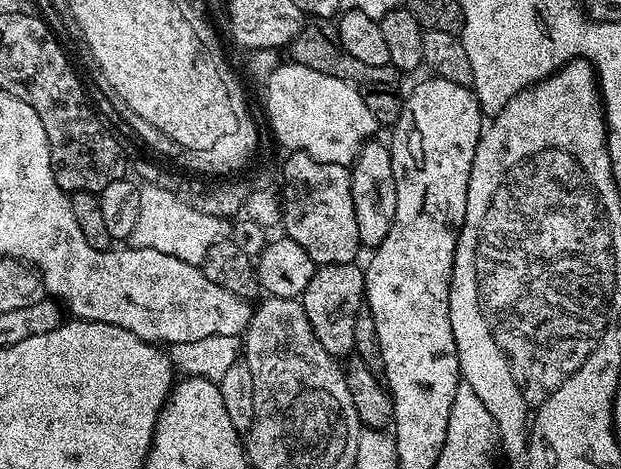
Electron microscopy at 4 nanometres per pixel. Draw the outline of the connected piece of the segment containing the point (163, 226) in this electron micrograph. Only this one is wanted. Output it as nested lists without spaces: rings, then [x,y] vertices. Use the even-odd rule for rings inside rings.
[[[143,183],[140,187],[140,214],[136,217],[136,230],[130,235],[129,247],[160,250],[160,254],[172,254],[189,264],[201,265],[206,251],[231,235],[230,224],[219,216],[202,212],[193,203],[185,202],[177,192]]]

